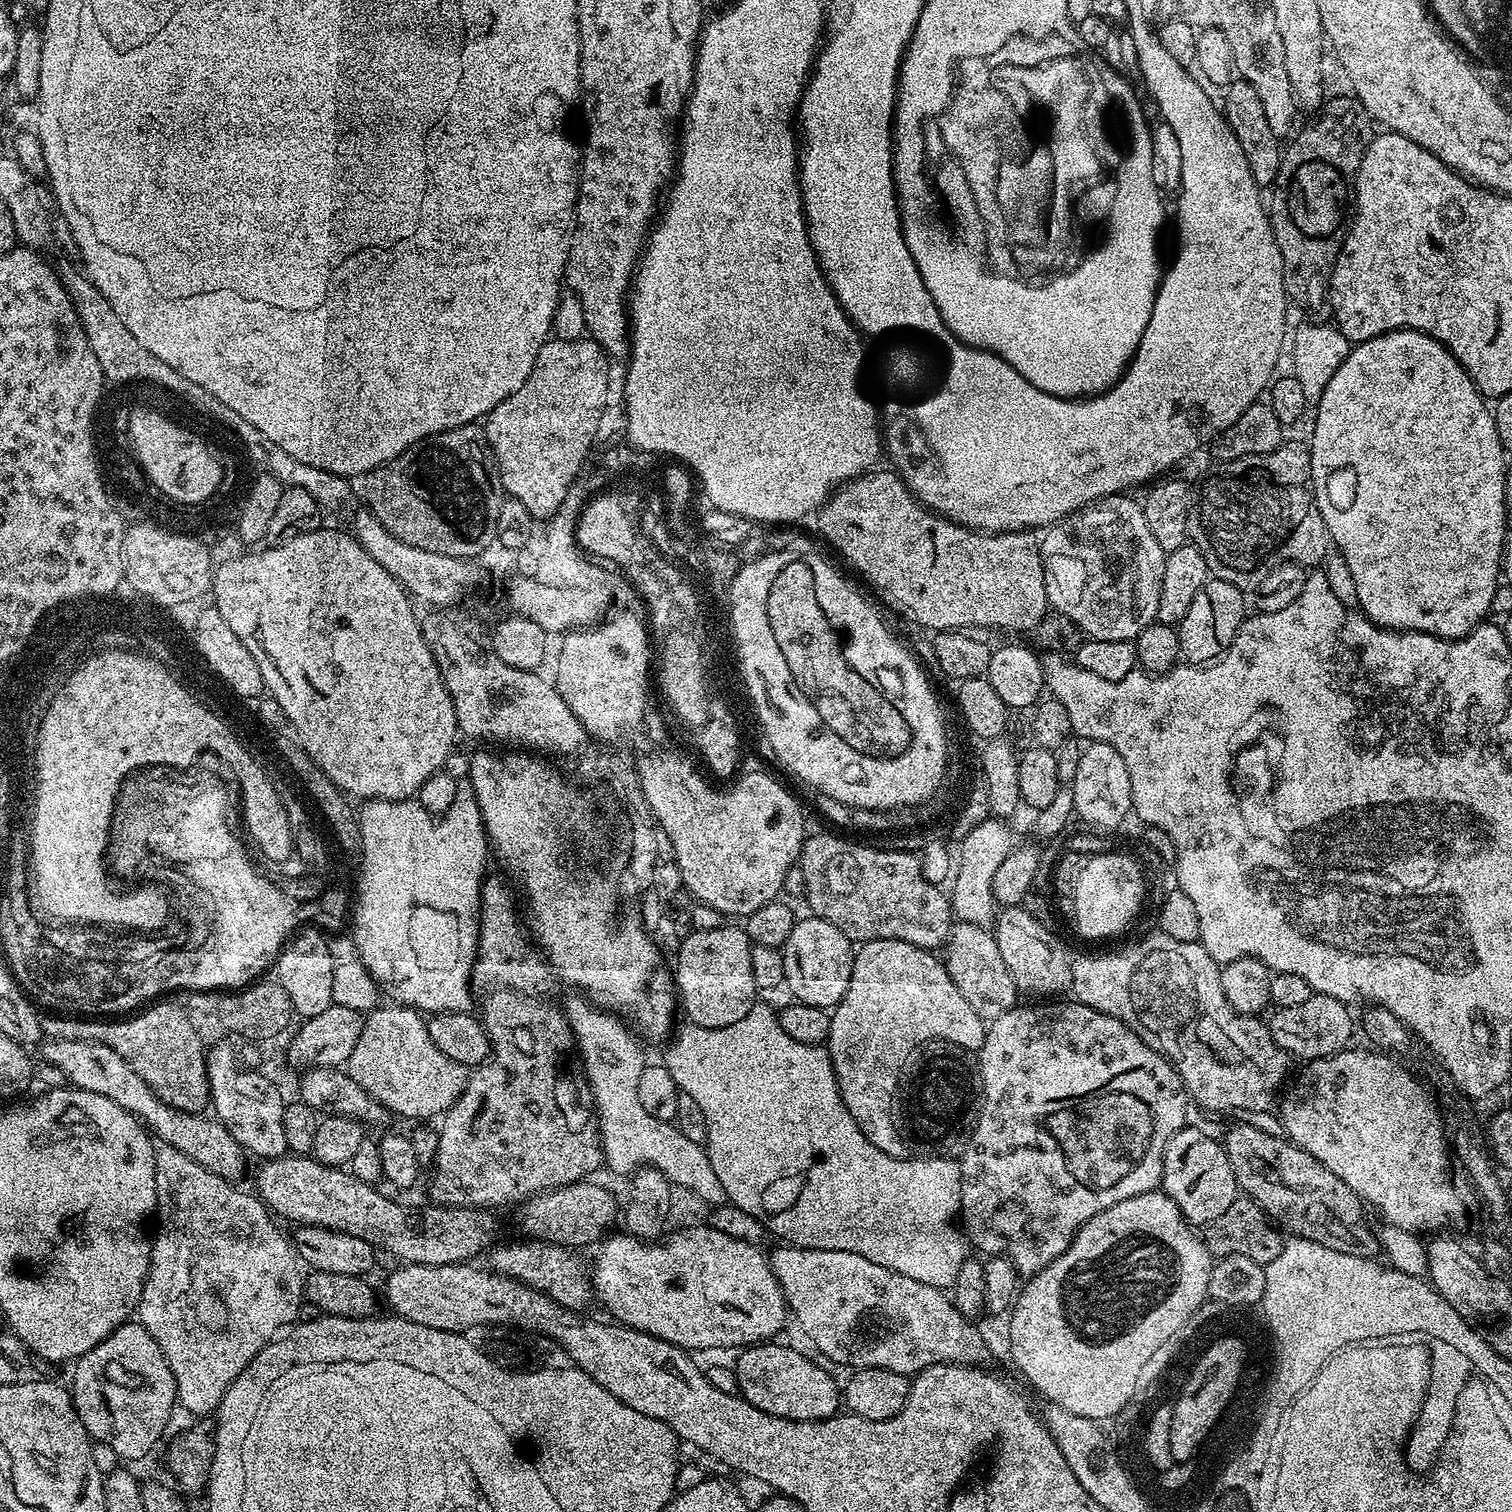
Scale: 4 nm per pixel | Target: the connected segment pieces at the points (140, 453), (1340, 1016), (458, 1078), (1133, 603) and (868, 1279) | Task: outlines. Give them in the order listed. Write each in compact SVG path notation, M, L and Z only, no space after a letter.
M133 407L129 416L128 439L131 455L139 464L147 482L156 488L161 497L176 500L179 504L205 502L220 490L219 459L195 436L179 428L168 416L152 408Z
M1313 994L1299 1006L1277 1008L1271 1014L1272 1020L1267 1021L1274 1042L1289 1057L1301 1056L1301 1061L1311 1062L1333 1056L1349 1047L1352 1036L1352 1016L1349 1005L1343 1004L1338 998L1330 998Z
M377 1006L363 1017L362 1034L358 1034L358 1046L354 1046L354 1054L350 1054L346 1071L353 1076L378 1104L383 1104L389 1113L397 1112L412 1122L428 1122L431 1116L443 1117L454 1106L454 1102L464 1093L468 1085L469 1069L463 1064L454 1062L454 1058L446 1058L434 1042L430 1042L430 1030L425 1017L415 1008L403 1006Z
M1128 494L1101 496L1085 508L1071 512L1059 524L1051 525L1040 540L1049 605L1055 611L1066 614L1066 618L1074 618L1085 637L1093 640L1135 641L1146 626L1157 623L1166 554L1150 531L1141 501L1131 500L1130 497Z
M779 1247L770 1252L774 1276L782 1286L794 1320L800 1323L809 1342L825 1356L825 1361L845 1364L848 1370L885 1368L909 1378L935 1364L984 1366L989 1363L992 1352L979 1326L956 1309L945 1289L918 1282L918 1278L906 1278L906 1274L878 1266L878 1262L870 1262L862 1254L850 1254L850 1250Z

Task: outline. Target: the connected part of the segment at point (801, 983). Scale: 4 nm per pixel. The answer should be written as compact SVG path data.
M814 915L807 919L797 919L794 930L790 930L790 938L786 938L784 943L784 984L792 991L793 1001L831 1010L840 1003L842 994L846 994L846 986L850 986L854 944L846 938L846 934L842 934L842 930L838 930L838 926Z

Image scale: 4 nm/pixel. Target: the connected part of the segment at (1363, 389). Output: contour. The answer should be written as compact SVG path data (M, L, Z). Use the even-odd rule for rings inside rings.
M1400 328L1396 332L1387 332L1355 345L1342 362L1342 366L1338 366L1334 378L1330 378L1330 383L1315 408L1316 425L1312 428L1314 437L1308 440L1313 473L1320 474L1322 484L1330 480L1332 474L1342 470L1352 470L1352 472L1356 470L1354 476L1360 476L1360 496L1356 496L1356 504L1352 504L1348 512L1332 511L1331 506L1326 503L1319 505L1324 524L1328 527L1331 543L1344 556L1357 583L1359 611L1380 628L1391 628L1393 632L1421 632L1443 640L1461 640L1464 636L1470 635L1476 627L1485 623L1486 617L1491 613L1494 602L1492 586L1501 583L1502 580L1504 537L1509 531L1507 504L1509 457L1498 438L1498 426L1494 426L1489 401L1481 396L1470 374L1458 362L1458 358L1454 358L1447 344L1439 344L1434 337L1427 336L1424 332L1415 332L1413 328ZM1375 412L1384 412L1384 424L1368 424L1368 419ZM1480 560L1488 560L1488 580L1492 586L1480 588ZM1360 578L1404 578L1404 588L1400 588L1396 594L1396 590L1394 592L1390 590L1390 584L1360 580Z

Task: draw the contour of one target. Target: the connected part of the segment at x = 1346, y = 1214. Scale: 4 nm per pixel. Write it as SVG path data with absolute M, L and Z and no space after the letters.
M1236 1124L1222 1136L1237 1189L1258 1202L1289 1237L1318 1242L1330 1250L1342 1250L1342 1254L1375 1257L1381 1251L1380 1242L1374 1228L1364 1221L1366 1205L1359 1194L1338 1174L1326 1170L1318 1158L1280 1136L1271 1136L1252 1124Z

